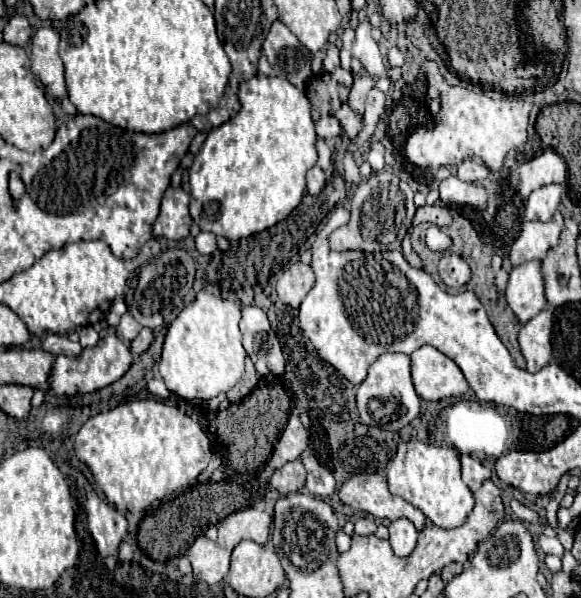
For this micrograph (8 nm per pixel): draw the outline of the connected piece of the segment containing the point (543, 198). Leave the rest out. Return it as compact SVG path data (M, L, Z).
M545 185L533 191L525 203L525 219L549 221L561 203L563 191L563 185Z

